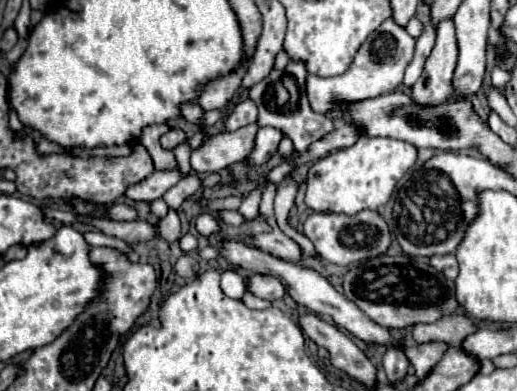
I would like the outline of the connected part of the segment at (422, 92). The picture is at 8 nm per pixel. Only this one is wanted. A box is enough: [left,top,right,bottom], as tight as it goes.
[411,18,457,104]

